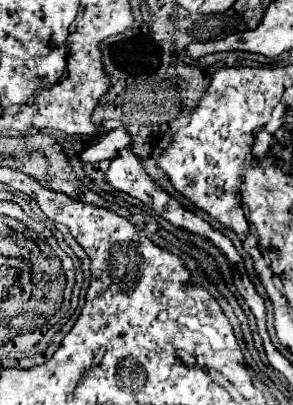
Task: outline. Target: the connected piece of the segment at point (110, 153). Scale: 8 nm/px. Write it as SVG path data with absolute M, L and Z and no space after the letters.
M106 121L102 123L102 129L106 129L106 135L102 135L96 143L76 153L82 163L98 163L104 159L112 159L120 149L132 143L130 133L120 125L120 121Z

